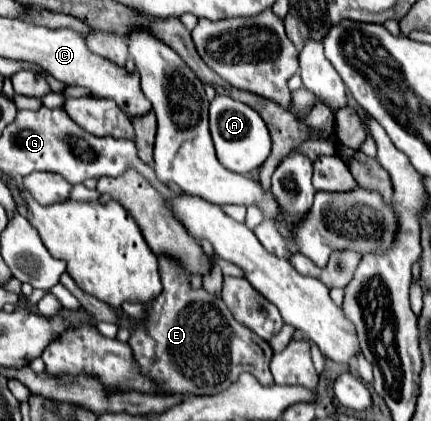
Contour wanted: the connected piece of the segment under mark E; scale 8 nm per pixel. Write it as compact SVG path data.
M159 257L159 265L163 277L163 291L155 299L155 303L151 303L151 311L147 311L143 325L137 327L129 339L129 345L135 353L137 363L143 367L143 373L155 379L161 391L187 391L193 395L219 393L229 385L233 385L239 379L239 375L245 371L251 371L251 375L261 385L273 385L273 375L269 371L269 361L273 357L273 351L269 343L259 339L259 335L255 335L241 323L237 323L233 313L221 301L221 297L209 295L203 289L191 289L187 275L179 271L177 263Z

